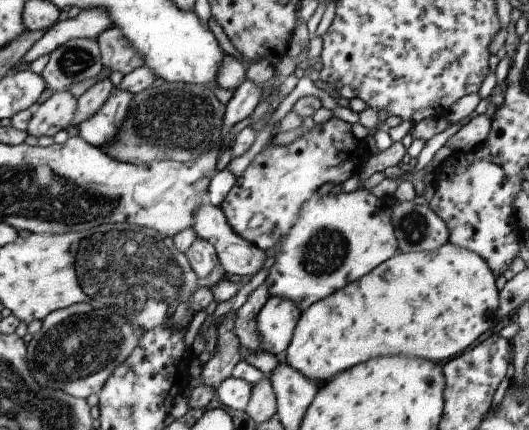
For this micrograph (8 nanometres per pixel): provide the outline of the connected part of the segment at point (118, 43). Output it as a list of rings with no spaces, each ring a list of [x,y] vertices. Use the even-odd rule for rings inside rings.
[[[115,27],[97,36],[95,41],[100,49],[103,67],[111,72],[119,71],[124,76],[144,65],[140,53],[137,53],[137,50],[126,39],[123,39],[121,31]]]

